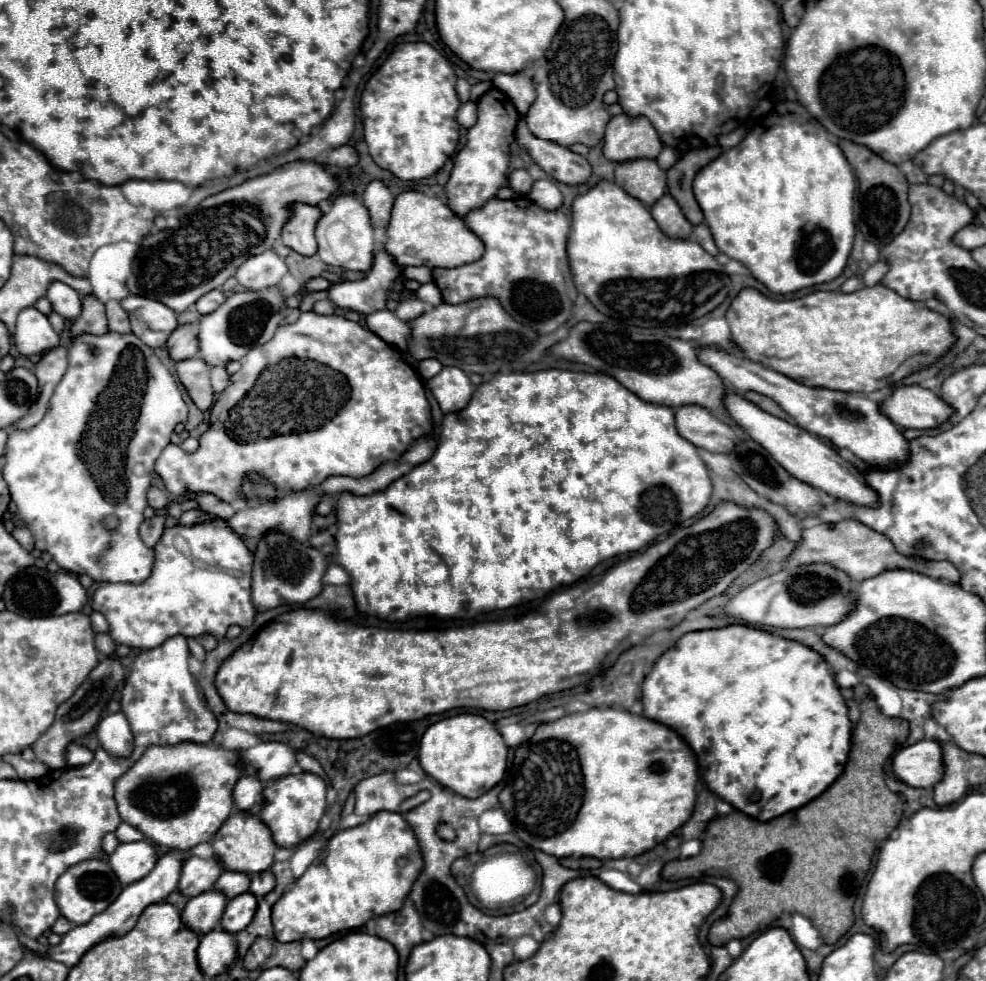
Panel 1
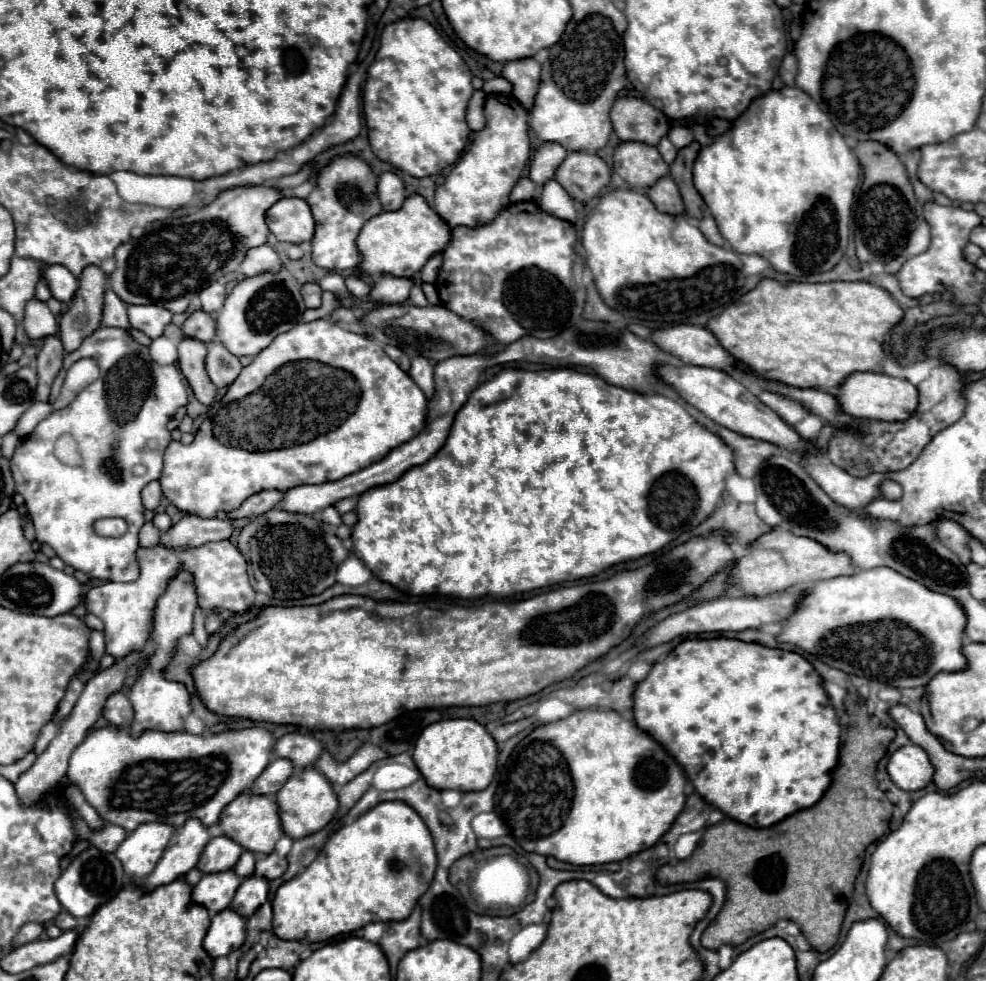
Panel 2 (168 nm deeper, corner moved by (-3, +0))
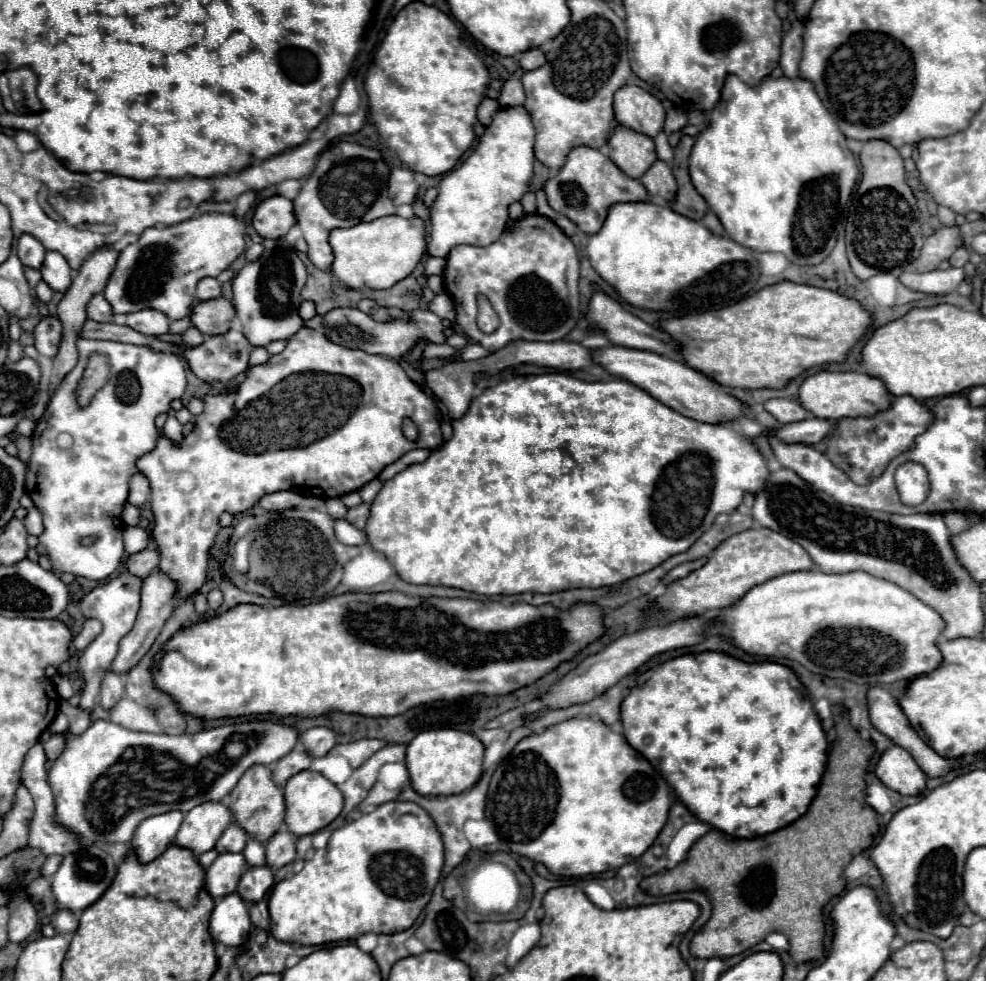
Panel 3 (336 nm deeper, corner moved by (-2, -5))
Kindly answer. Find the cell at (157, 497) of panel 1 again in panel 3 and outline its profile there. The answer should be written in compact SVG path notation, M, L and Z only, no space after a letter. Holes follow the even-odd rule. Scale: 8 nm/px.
M135 473L129 479L129 497L127 497L127 501L139 507L139 505L147 503L147 499L149 499L149 481L143 475Z

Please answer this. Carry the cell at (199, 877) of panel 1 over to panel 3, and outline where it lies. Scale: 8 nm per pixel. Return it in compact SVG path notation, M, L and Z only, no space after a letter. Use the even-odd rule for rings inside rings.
M231 823L231 825L223 831L223 835L219 837L215 849L217 849L219 853L225 853L225 851L239 853L239 851L243 851L245 843L247 843L247 833L245 833L237 823Z

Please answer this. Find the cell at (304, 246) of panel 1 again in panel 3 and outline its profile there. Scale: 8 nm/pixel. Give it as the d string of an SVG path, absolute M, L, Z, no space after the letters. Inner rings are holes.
M267 197L263 199L253 215L255 231L265 239L279 239L295 225L293 203L287 197Z

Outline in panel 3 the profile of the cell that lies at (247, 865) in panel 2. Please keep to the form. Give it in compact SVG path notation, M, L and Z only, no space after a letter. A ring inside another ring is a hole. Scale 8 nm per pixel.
M249 839L243 855L247 857L247 865L263 865L265 863L265 845L257 839Z

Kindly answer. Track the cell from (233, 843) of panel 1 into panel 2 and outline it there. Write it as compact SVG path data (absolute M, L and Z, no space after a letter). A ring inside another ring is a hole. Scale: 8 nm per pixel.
M248 792L240 794L234 802L230 802L222 812L222 830L226 838L238 842L244 850L254 854L272 854L274 844L284 834L280 828L278 806L270 796L252 796Z

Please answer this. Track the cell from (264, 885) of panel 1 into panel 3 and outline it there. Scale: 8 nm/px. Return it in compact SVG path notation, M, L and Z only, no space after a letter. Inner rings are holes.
M277 831L267 843L267 865L269 867L283 867L295 859L295 841L297 837L289 831Z

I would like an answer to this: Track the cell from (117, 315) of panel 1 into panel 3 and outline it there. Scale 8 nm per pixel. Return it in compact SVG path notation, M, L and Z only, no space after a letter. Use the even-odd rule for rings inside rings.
M99 293L87 303L87 317L99 323L109 323L113 321L113 311L111 305L105 301L105 297Z

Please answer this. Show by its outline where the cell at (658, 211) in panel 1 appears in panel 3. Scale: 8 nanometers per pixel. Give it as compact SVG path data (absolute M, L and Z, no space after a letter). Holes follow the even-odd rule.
M657 159L657 163L653 163L653 167L649 167L649 171L645 171L645 175L641 177L641 183L653 197L657 197L665 203L671 203L675 199L677 181L671 173L669 163L665 163L661 159Z

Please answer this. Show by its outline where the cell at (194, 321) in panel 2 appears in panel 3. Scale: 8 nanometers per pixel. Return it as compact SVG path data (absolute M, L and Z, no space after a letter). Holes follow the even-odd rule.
M209 299L205 303L197 303L191 311L191 321L193 325L203 333L203 335L221 335L227 333L231 327L231 321L235 317L235 307L229 299Z

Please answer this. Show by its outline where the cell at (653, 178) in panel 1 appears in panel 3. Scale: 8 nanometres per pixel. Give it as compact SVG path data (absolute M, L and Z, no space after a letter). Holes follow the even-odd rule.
M617 125L609 139L609 159L629 177L639 179L655 161L655 143L651 137Z

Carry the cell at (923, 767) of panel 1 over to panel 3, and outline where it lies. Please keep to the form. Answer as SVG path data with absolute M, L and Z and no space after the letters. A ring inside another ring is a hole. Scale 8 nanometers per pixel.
M891 745L875 765L875 775L883 785L901 795L921 795L925 791L927 775L919 769L915 759L899 745Z

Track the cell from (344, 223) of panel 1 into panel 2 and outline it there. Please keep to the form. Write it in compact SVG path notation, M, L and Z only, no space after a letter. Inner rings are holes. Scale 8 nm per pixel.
M356 156L334 158L318 176L316 190L306 198L316 220L316 232L312 238L312 260L316 266L326 270L346 270L356 268L362 262L354 238L358 230L382 212L380 200L376 196L376 176L366 166L364 160Z

